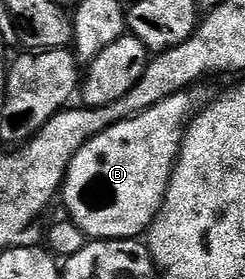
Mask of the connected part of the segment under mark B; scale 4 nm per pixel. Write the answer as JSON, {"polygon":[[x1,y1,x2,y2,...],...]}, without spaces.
{"polygon":[[189,90,176,93,160,105,152,105,144,113,112,125,104,133,92,137,76,153,66,170,66,182,60,192,60,203,66,206,65,213,70,222,80,228,86,237,95,239,138,239,149,228,162,209,162,200,170,184,170,175,178,161,178,151,182,148,184,128,195,114,194,99]]}

